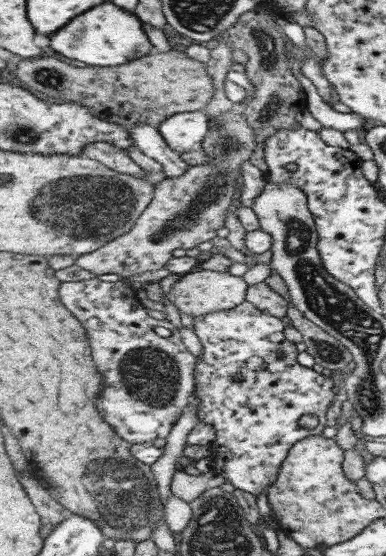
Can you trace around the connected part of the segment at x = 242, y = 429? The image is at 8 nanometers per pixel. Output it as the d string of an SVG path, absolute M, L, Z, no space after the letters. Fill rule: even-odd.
M249 300L231 310L195 316L193 323L194 332L203 345L203 352L196 362L197 416L199 422L211 423L217 431L216 439L210 444L214 459L210 468L223 475L235 488L258 496L277 480L277 472L297 440L323 434L327 426L327 410L335 401L335 382L327 371L299 364L297 343L287 339L283 319L263 312ZM235 374L240 374L241 379L235 380ZM305 414L317 416L318 426L313 429L299 426L299 420Z

